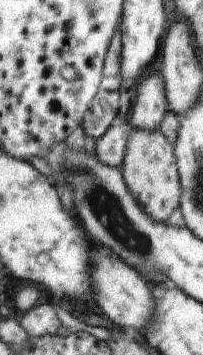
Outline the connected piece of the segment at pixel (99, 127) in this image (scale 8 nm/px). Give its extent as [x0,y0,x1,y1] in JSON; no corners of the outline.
[83,91,120,141]

